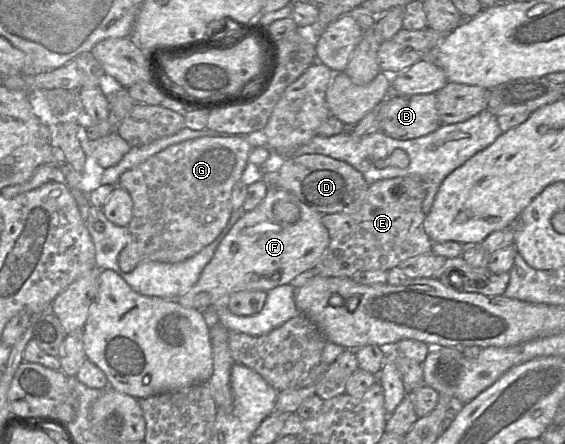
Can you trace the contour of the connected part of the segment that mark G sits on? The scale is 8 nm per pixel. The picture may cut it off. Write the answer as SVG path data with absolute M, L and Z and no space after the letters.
M240 135L204 136L171 145L124 172L119 178L118 186L129 193L133 210L128 224L130 241L118 257L120 269L128 273L144 261L181 262L212 243L231 217L233 209L230 198L233 187L250 176L248 157L252 148Z

